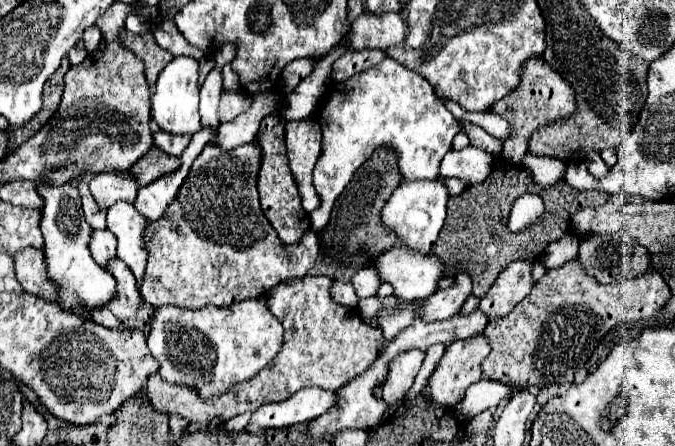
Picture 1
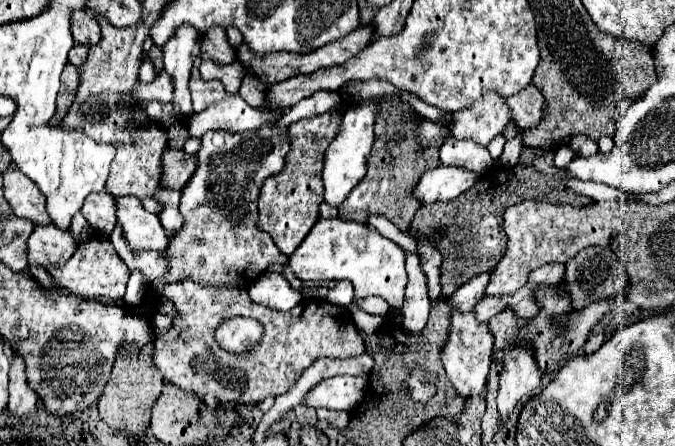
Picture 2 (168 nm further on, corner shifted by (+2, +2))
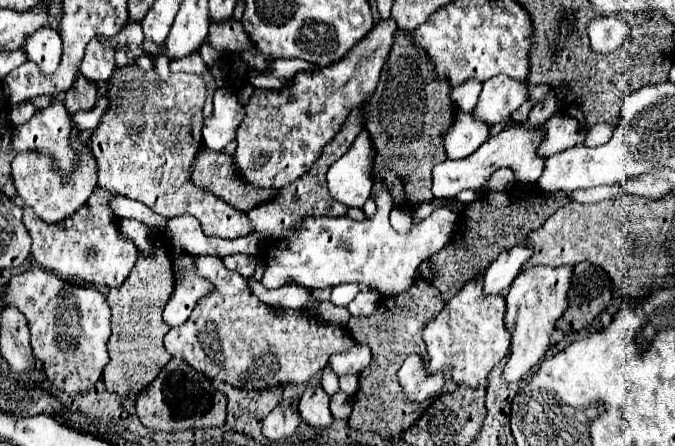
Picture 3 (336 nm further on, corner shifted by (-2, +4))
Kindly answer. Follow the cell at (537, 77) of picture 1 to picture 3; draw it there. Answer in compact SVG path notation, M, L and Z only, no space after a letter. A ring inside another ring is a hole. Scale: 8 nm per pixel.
M525 84L527 86L527 90L529 90L529 100L533 102L533 104L541 104L545 98L547 98L547 94L549 94L549 86L547 84Z

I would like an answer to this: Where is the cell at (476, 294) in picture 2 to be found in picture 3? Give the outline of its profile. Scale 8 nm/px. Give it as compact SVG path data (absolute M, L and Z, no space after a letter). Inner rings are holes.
M519 242L515 248L503 252L489 264L483 276L483 294L495 294L505 296L515 276L521 272L521 264L531 256L531 250L525 246L525 242Z

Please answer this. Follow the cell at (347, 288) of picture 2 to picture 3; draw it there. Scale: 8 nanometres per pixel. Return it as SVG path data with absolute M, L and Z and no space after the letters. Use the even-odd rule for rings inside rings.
M339 284L339 286L333 286L331 290L331 304L335 306L347 306L355 294L359 292L359 284Z

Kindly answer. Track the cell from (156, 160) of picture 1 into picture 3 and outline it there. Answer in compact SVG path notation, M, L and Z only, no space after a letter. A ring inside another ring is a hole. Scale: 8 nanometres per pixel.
M203 148L193 160L191 182L243 212L251 210L263 200L271 200L277 194L277 190L259 190L243 184L233 168L231 156L207 148Z

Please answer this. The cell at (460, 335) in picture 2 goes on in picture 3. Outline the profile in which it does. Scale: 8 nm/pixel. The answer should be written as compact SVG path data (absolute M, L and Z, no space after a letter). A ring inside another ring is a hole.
M477 276L475 280L471 280L469 284L465 284L457 296L453 296L445 308L441 310L441 314L431 320L425 326L423 332L423 340L427 344L427 352L431 356L429 360L429 372L441 372L445 368L451 368L451 376L457 384L465 384L469 388L479 388L487 384L487 374L491 372L491 368L509 352L509 332L505 330L503 324L503 314L505 314L505 300L503 296L485 296L481 292L481 276Z

